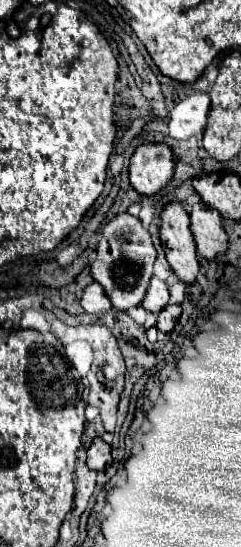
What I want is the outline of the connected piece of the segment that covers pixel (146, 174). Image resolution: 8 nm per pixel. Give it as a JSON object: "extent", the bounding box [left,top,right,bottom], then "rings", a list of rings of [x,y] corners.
{"extent":[129,142,173,194],"rings":[[[143,142],[129,162],[129,180],[139,194],[159,192],[173,176],[173,152],[167,144]]]}

